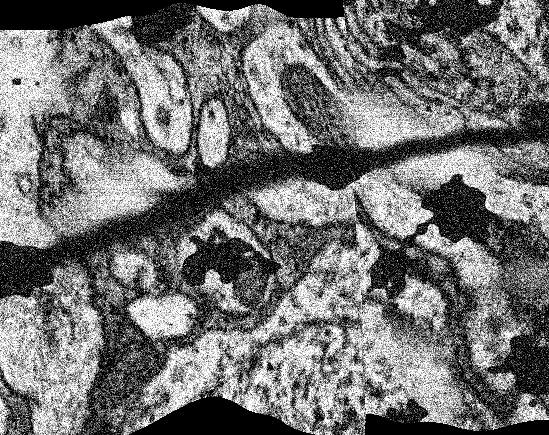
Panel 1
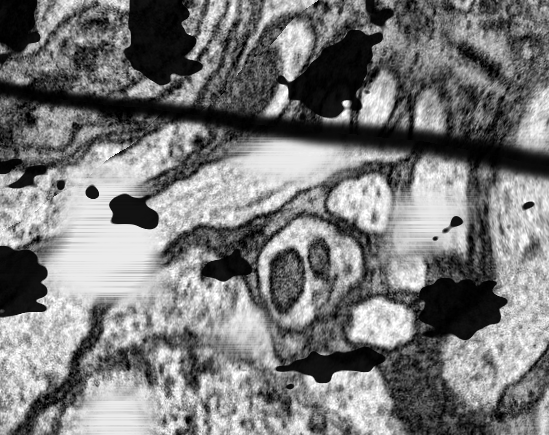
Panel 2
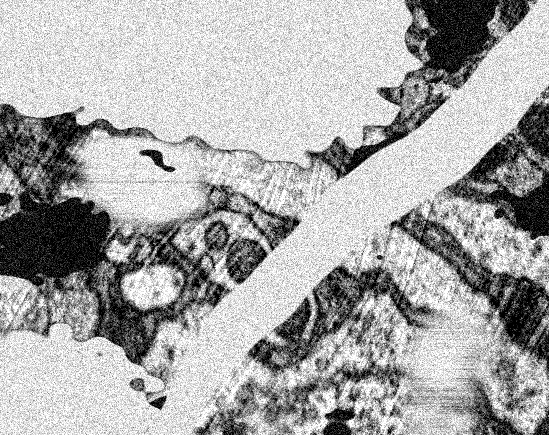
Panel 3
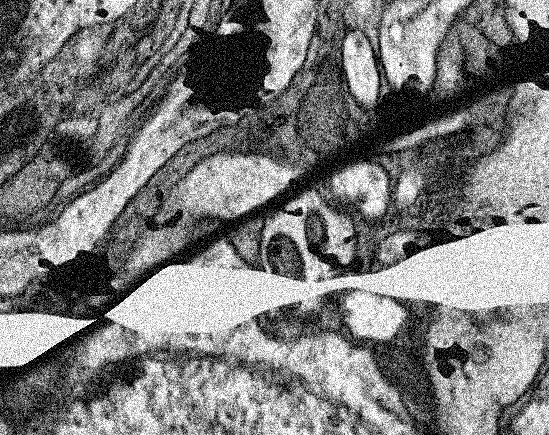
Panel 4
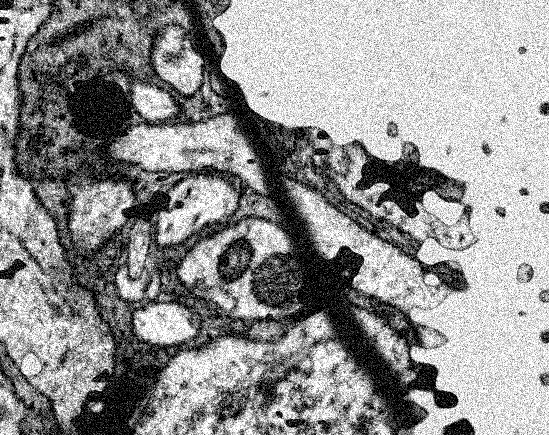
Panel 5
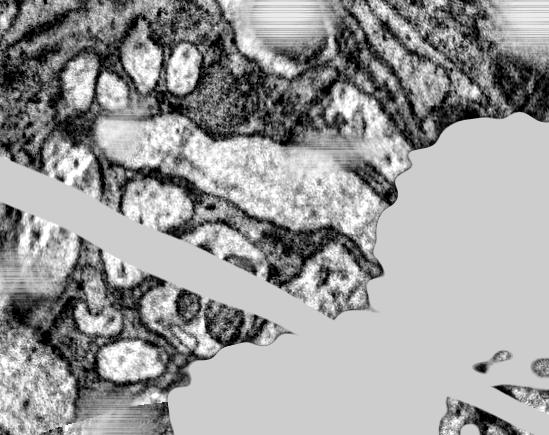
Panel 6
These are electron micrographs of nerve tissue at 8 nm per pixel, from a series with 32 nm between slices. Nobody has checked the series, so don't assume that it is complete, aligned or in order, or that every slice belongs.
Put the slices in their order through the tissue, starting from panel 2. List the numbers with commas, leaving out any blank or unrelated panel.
2, 6, 5, 3, 1, 4

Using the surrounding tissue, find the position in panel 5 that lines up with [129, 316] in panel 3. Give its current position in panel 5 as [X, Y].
[148, 346]

